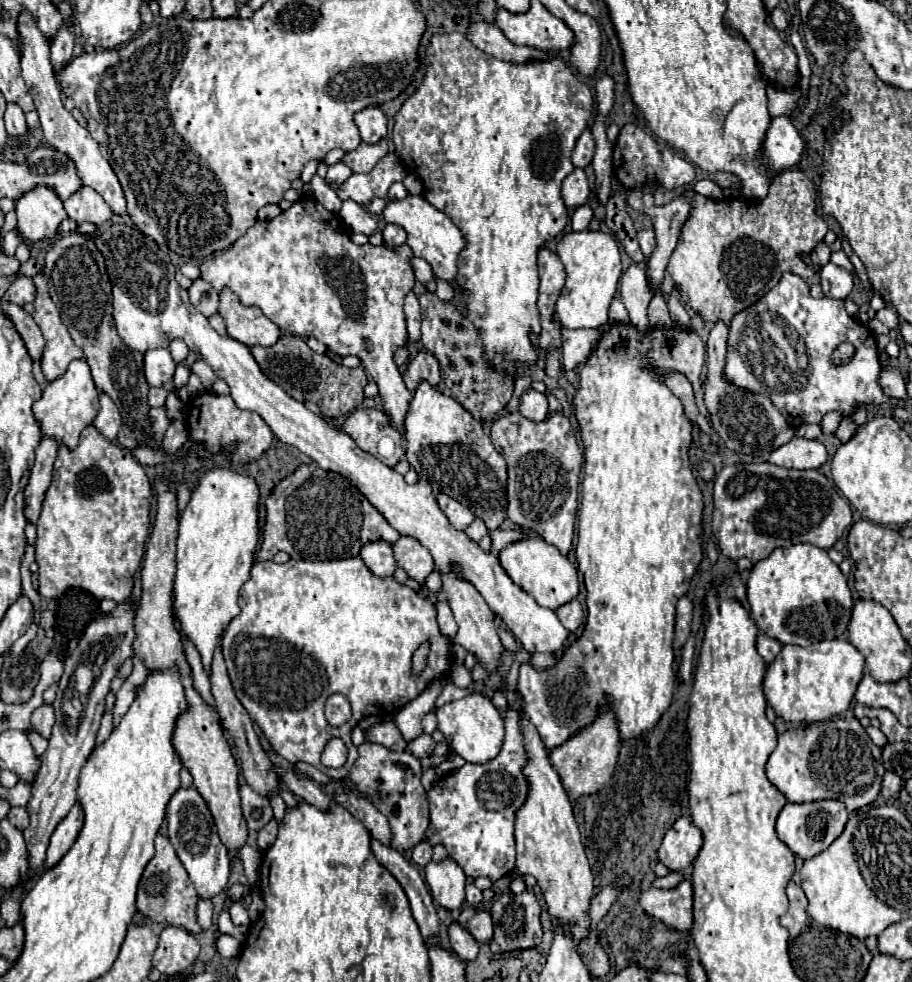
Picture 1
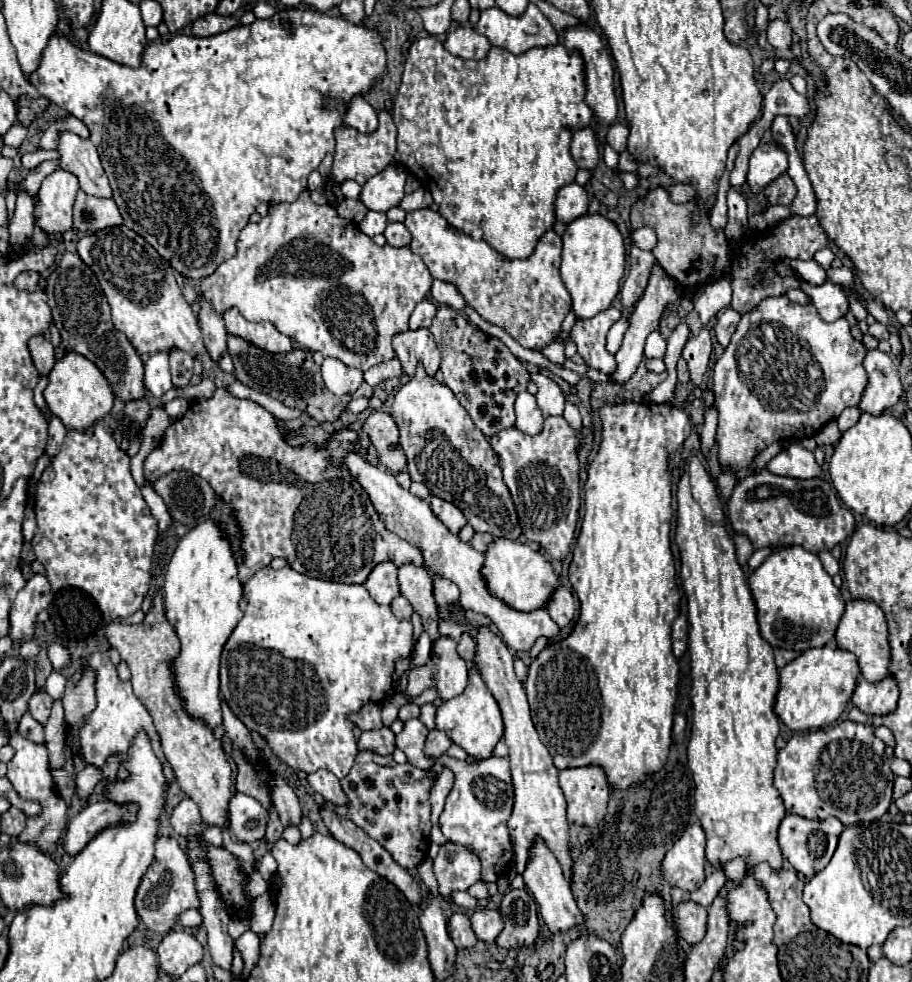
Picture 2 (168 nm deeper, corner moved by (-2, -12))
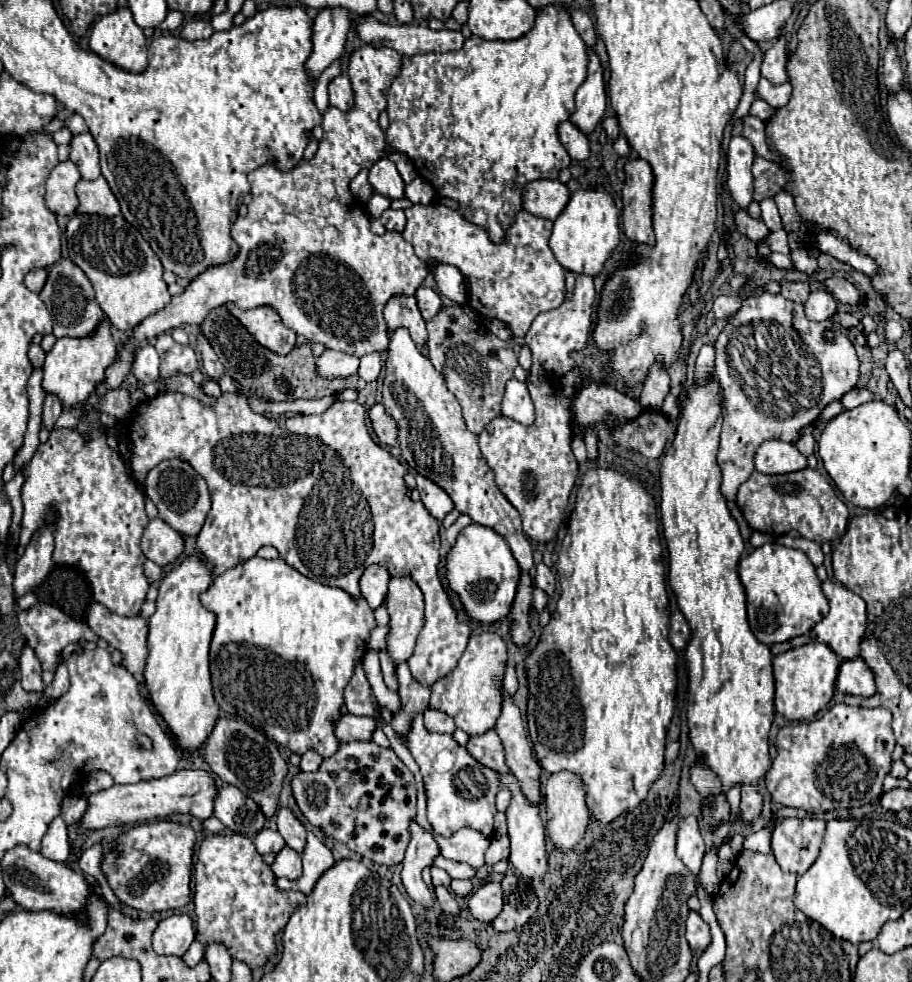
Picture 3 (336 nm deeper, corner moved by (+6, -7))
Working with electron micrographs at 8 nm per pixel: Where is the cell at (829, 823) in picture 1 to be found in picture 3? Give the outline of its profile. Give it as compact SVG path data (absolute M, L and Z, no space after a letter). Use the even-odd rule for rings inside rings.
M784 819L774 827L772 853L776 863L790 873L802 875L816 861L826 823L820 819Z

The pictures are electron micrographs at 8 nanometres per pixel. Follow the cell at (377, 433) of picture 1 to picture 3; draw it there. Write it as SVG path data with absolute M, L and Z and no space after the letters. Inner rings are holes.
M376 403L372 409L370 409L370 419L372 419L372 427L378 435L378 439L384 443L384 445L398 445L396 441L396 421L384 411L384 405L382 403Z

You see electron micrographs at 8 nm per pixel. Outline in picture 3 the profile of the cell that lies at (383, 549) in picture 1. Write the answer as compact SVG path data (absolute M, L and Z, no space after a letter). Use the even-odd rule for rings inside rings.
M370 565L362 573L362 577L360 577L360 591L362 591L362 597L366 599L366 603L372 609L380 607L382 601L386 599L388 581L390 581L390 575L380 565Z

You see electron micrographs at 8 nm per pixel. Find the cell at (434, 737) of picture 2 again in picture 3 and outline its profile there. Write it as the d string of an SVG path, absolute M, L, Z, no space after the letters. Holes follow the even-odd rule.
M430 707L424 711L424 725L436 733L454 733L456 729L454 719L450 715L438 709L430 709Z

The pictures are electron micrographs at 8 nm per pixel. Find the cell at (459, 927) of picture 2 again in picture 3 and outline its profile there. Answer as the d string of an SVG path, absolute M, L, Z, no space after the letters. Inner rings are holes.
M438 885L438 887L434 887L434 893L436 893L436 899L438 899L440 907L442 907L446 913L450 913L450 915L458 913L458 903L456 903L456 897L454 897L454 893L450 893L450 891L448 891L448 887Z

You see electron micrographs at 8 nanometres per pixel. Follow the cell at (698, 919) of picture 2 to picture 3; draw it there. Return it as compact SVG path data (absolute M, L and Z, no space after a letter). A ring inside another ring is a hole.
M690 911L688 915L688 921L686 921L686 939L690 943L690 947L696 951L704 951L710 941L712 941L712 935L710 935L710 927L706 925L706 921L702 921L702 917L696 913L696 911Z

